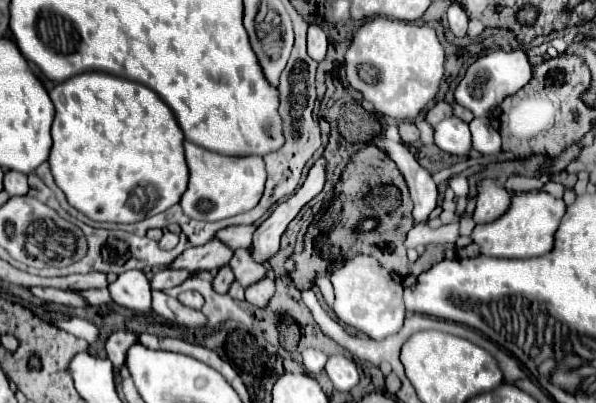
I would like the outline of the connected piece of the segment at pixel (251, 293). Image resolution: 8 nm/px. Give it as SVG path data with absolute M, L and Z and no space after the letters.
M267 275L245 289L245 299L257 307L265 307L273 293L275 293L275 281L273 281L273 275Z

